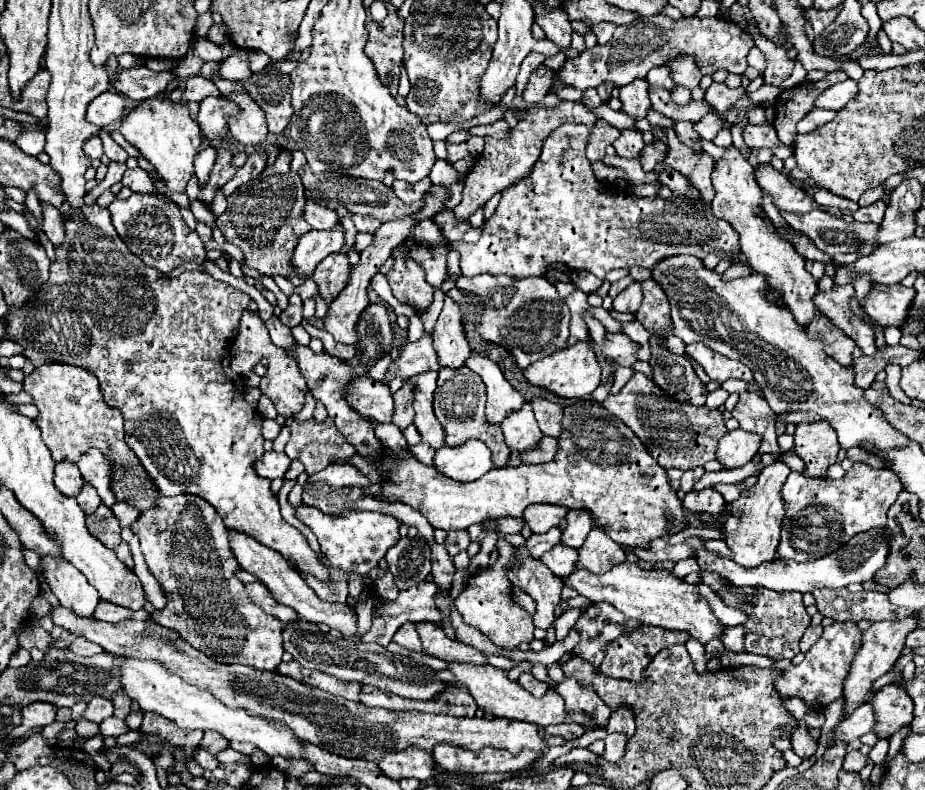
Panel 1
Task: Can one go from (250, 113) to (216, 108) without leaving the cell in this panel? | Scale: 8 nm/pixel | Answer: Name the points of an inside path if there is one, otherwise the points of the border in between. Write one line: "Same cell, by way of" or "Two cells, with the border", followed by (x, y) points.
Two cells, with the border (222, 96), (222, 98), (233, 100), (236, 104), (240, 104), (240, 114), (236, 114), (235, 117), (226, 118), (228, 130), (230, 131), (229, 137)

